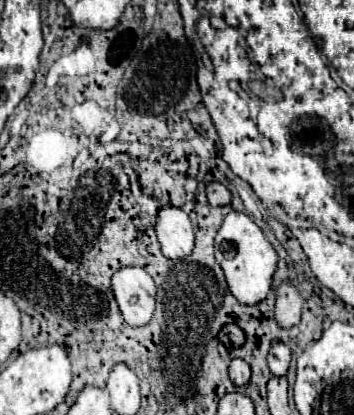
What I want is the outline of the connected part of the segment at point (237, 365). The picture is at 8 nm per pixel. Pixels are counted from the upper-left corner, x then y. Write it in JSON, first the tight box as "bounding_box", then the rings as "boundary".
{"bounding_box":[229,359,251,387],"boundary":[[[233,359],[229,365],[229,377],[237,387],[245,387],[251,377],[251,367],[243,359]]]}

